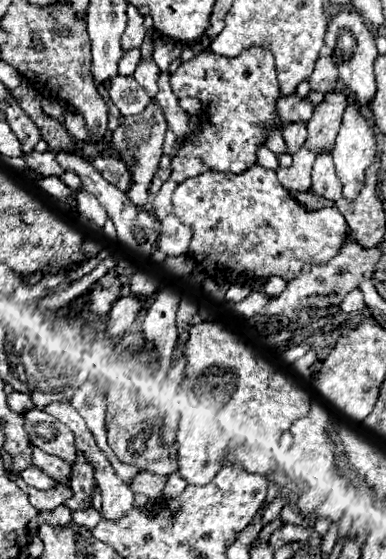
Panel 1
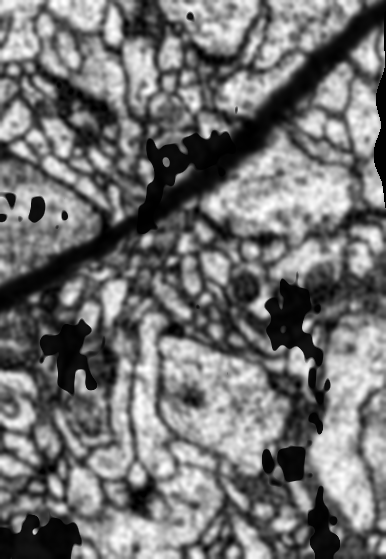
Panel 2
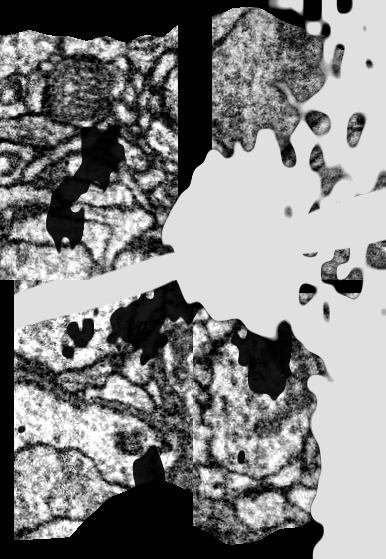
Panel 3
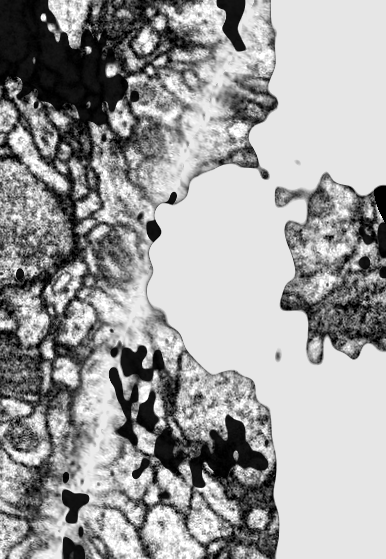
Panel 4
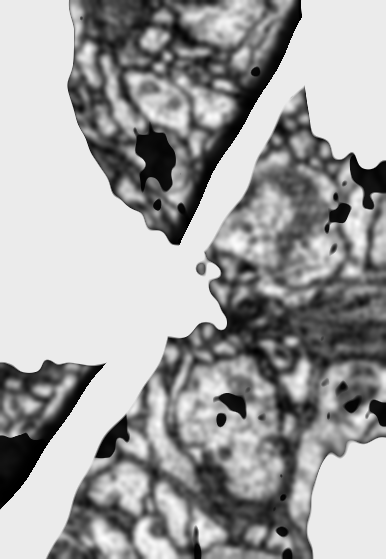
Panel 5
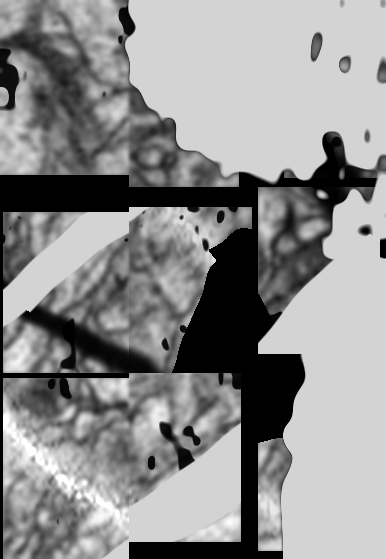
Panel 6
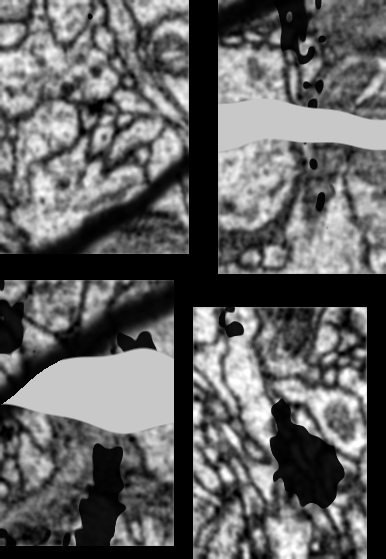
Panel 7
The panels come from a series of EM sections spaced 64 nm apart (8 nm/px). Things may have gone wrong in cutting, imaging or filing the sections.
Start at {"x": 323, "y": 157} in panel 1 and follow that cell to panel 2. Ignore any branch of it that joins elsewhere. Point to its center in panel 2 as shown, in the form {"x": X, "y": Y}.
{"x": 336, "y": 128}

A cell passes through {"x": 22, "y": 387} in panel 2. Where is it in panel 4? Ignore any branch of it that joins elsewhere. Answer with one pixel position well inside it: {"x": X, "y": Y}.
{"x": 4, "y": 409}

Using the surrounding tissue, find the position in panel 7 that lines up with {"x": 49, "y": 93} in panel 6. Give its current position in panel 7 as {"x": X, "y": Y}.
{"x": 230, "y": 217}

